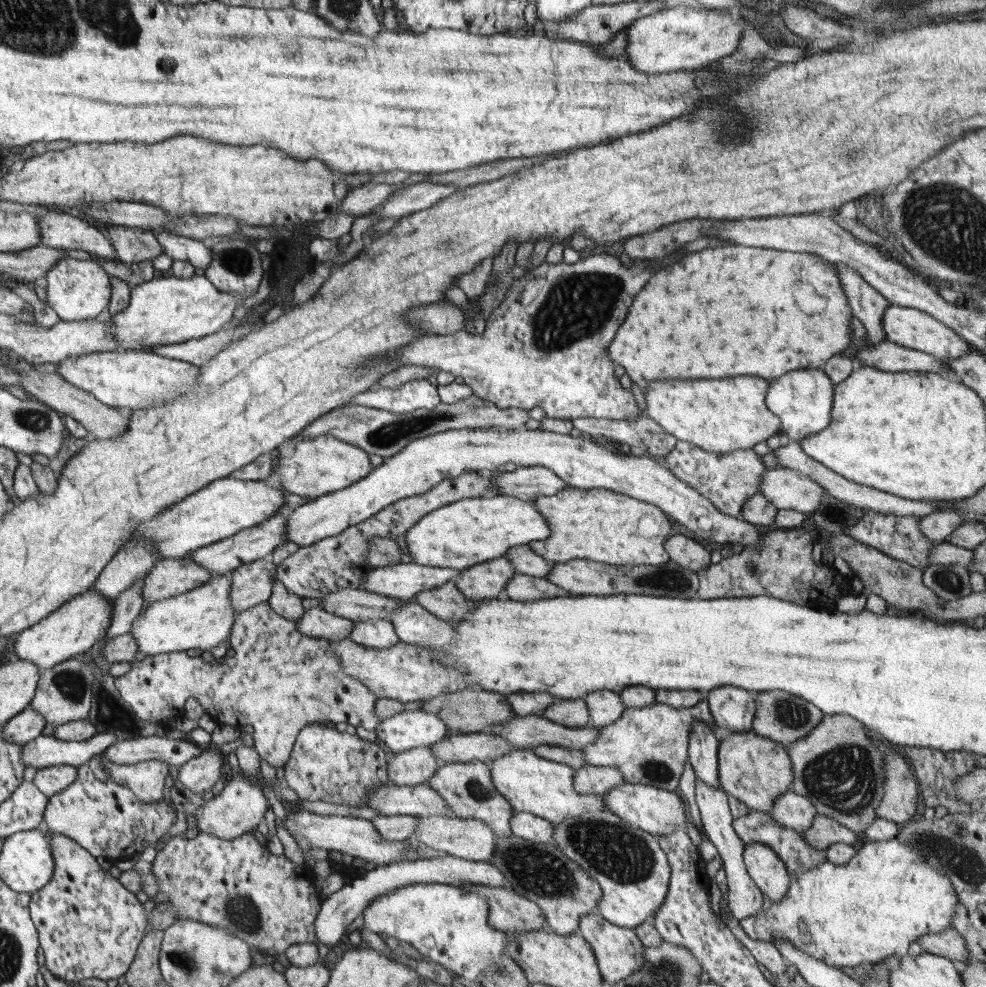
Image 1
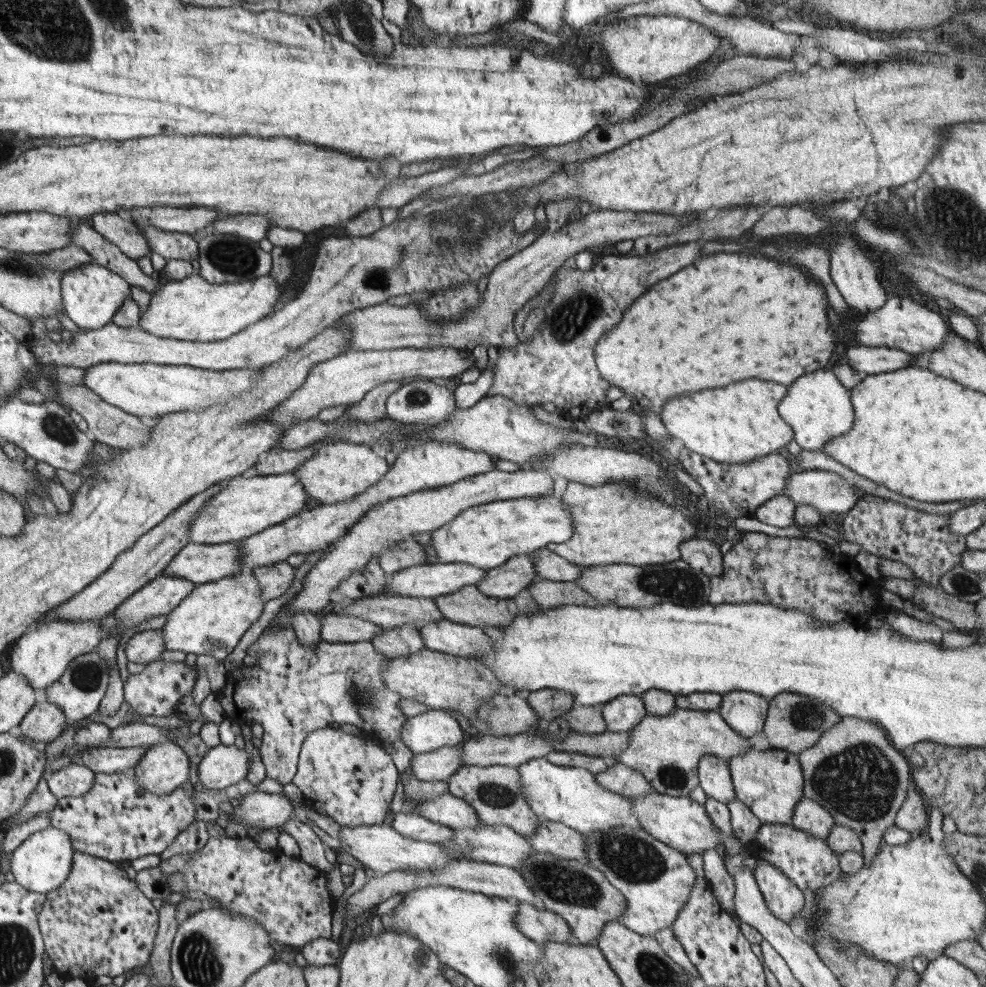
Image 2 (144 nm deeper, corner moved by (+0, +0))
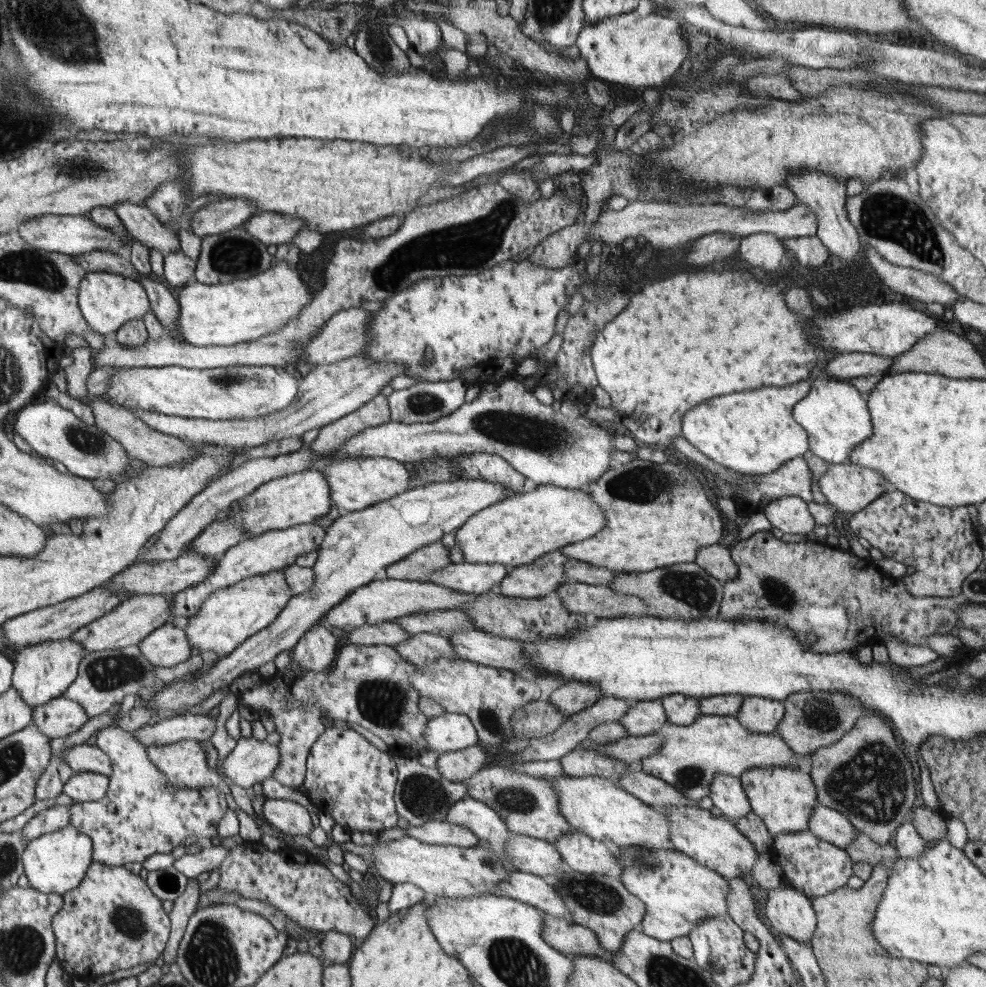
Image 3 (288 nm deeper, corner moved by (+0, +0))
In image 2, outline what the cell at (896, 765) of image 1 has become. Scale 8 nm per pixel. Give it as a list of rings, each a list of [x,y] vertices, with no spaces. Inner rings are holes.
[[[913,786],[907,790],[907,798],[903,802],[903,806],[899,808],[899,812],[895,814],[895,822],[893,826],[911,832],[911,834],[919,834],[923,830],[927,830],[927,812],[925,812],[925,804],[923,804],[923,796],[919,794],[919,790],[915,790]]]

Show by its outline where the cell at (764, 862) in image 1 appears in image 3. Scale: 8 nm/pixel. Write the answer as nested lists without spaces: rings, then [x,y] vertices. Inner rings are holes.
[[[785,882],[779,888],[765,888],[767,904],[763,914],[775,934],[797,940],[797,944],[809,946],[809,940],[817,928],[817,916],[811,900],[789,888]]]

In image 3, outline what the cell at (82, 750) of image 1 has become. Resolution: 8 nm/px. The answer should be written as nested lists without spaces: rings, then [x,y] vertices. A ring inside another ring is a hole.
[[[179,714],[169,720],[157,720],[153,726],[143,726],[135,730],[131,736],[147,746],[165,746],[175,744],[179,740],[193,740],[193,742],[207,742],[215,732],[217,718],[201,716],[201,714]]]

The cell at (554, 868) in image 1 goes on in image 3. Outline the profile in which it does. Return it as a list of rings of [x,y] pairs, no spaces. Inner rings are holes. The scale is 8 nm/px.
[[[565,868],[565,872],[559,874],[559,880],[549,882],[553,888],[557,888],[563,904],[573,916],[571,922],[593,930],[599,946],[607,952],[619,952],[625,936],[631,930],[639,930],[643,922],[645,904],[639,898],[635,898],[619,880],[607,874],[581,874],[571,868]]]

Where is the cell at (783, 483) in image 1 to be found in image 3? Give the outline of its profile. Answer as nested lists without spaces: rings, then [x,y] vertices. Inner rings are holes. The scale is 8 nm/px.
[[[849,462],[847,464],[831,464],[827,468],[827,472],[817,480],[817,488],[825,496],[827,504],[831,504],[837,512],[843,512],[847,516],[863,510],[865,506],[869,506],[871,502],[875,502],[877,498],[881,498],[883,494],[887,494],[891,490],[891,486],[887,484],[887,480],[881,474],[877,474],[875,470],[865,470],[865,468],[849,464]]]

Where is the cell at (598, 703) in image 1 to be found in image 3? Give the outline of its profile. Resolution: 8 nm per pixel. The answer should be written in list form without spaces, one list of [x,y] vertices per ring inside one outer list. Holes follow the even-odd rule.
[[[639,700],[633,702],[629,712],[617,720],[629,736],[649,736],[655,734],[661,726],[665,726],[669,720],[665,716],[663,704],[659,700]]]

